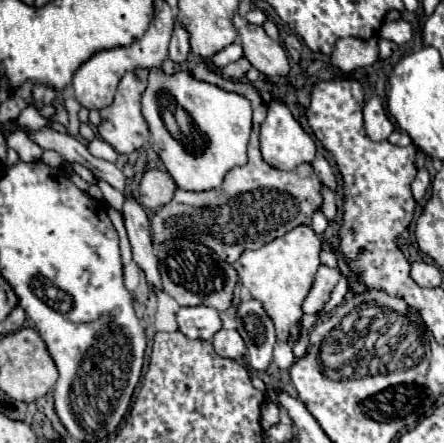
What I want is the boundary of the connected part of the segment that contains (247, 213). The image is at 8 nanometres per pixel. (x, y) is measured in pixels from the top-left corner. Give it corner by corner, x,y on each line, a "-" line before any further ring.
197,64
193,70
193,78
199,82
207,82
213,86
219,86
227,92
235,92
239,96
245,96
251,102
253,108
253,130
249,140
249,162
245,166
233,168
225,180
223,186
209,192
195,194
195,206
179,202
179,198
171,200
167,206
159,208
155,216
151,218
153,238
155,242
165,242
171,238
189,238
193,242
201,242
215,250
219,258
233,264
241,252
245,250
257,250
265,246
267,242
291,232
293,228
301,224
311,224
311,216
315,210
321,210
323,198
321,198
321,180
313,172
311,164
299,164
295,170
279,170
269,166
261,152
259,152
259,126
265,118
265,102
257,96
255,88
245,82
233,82
225,80
219,72
211,70
207,64

